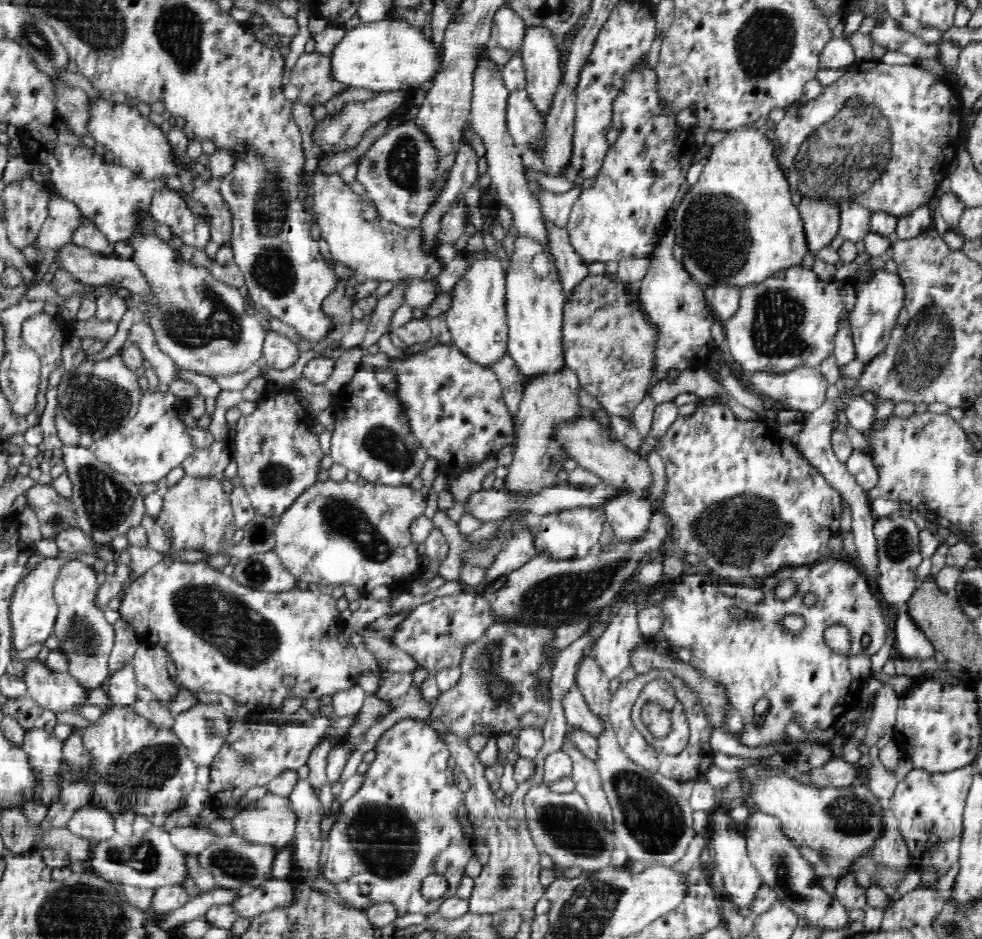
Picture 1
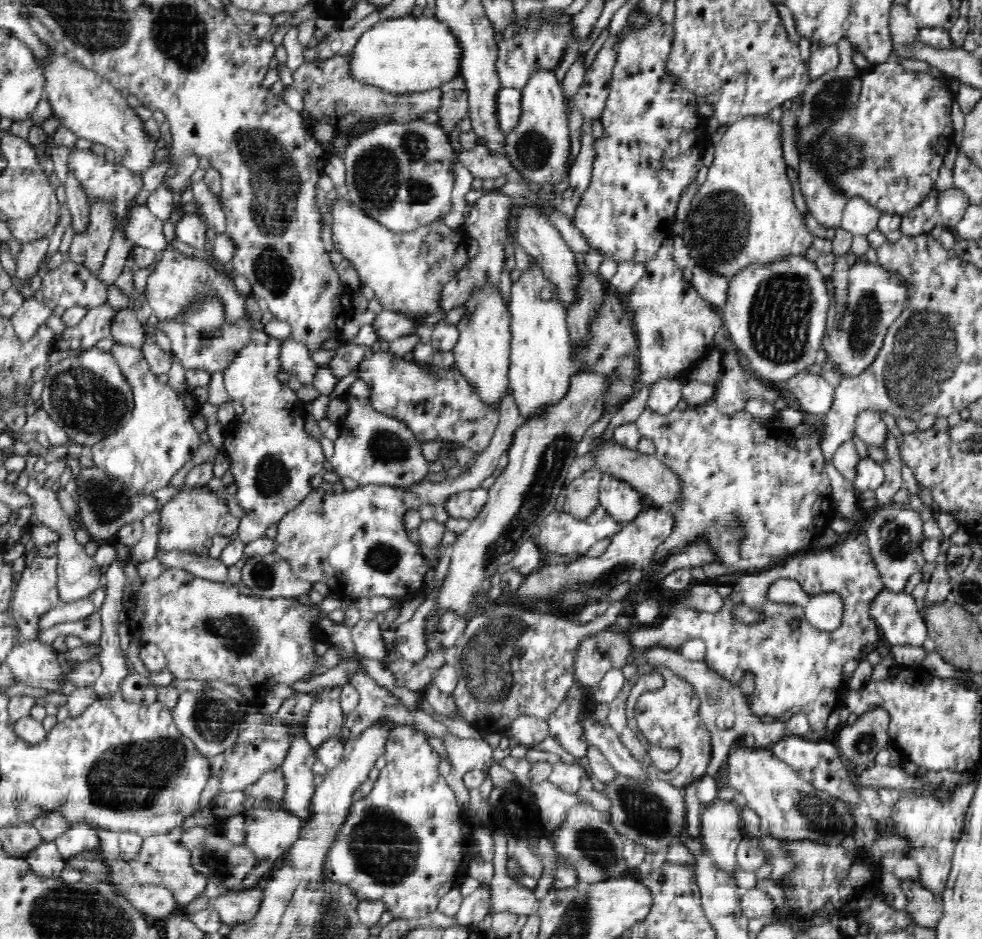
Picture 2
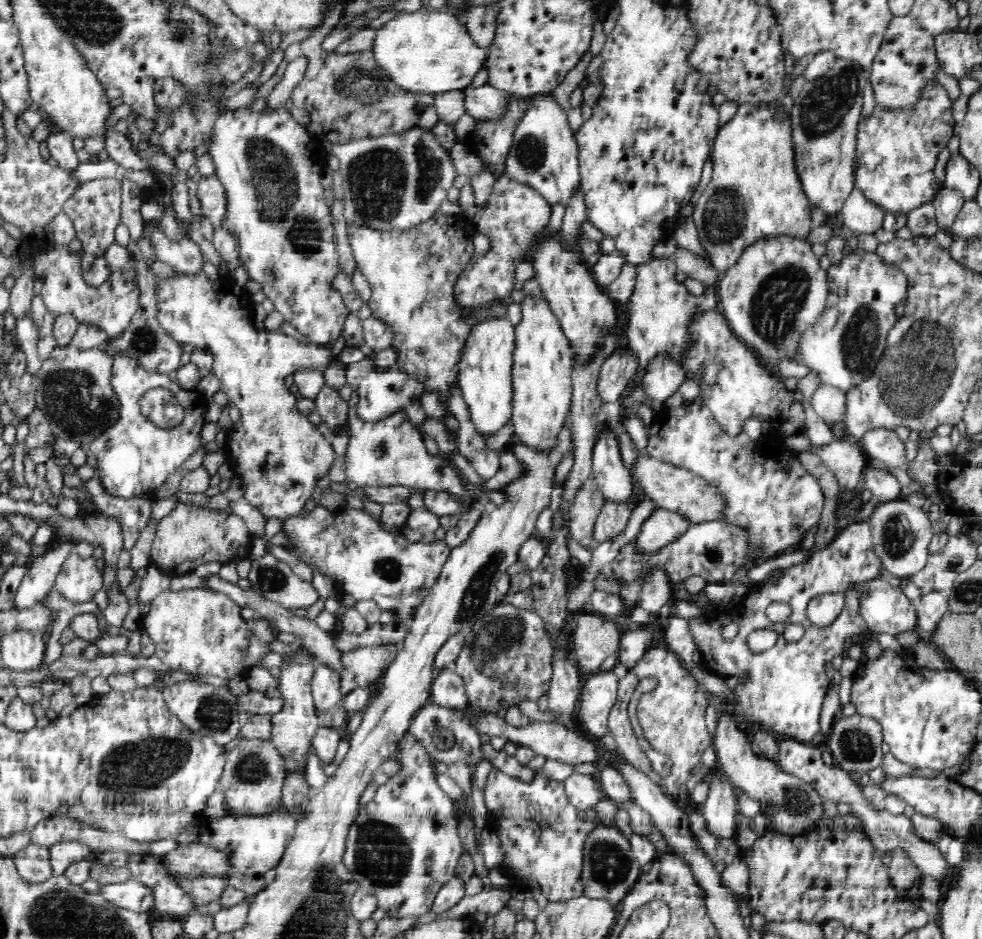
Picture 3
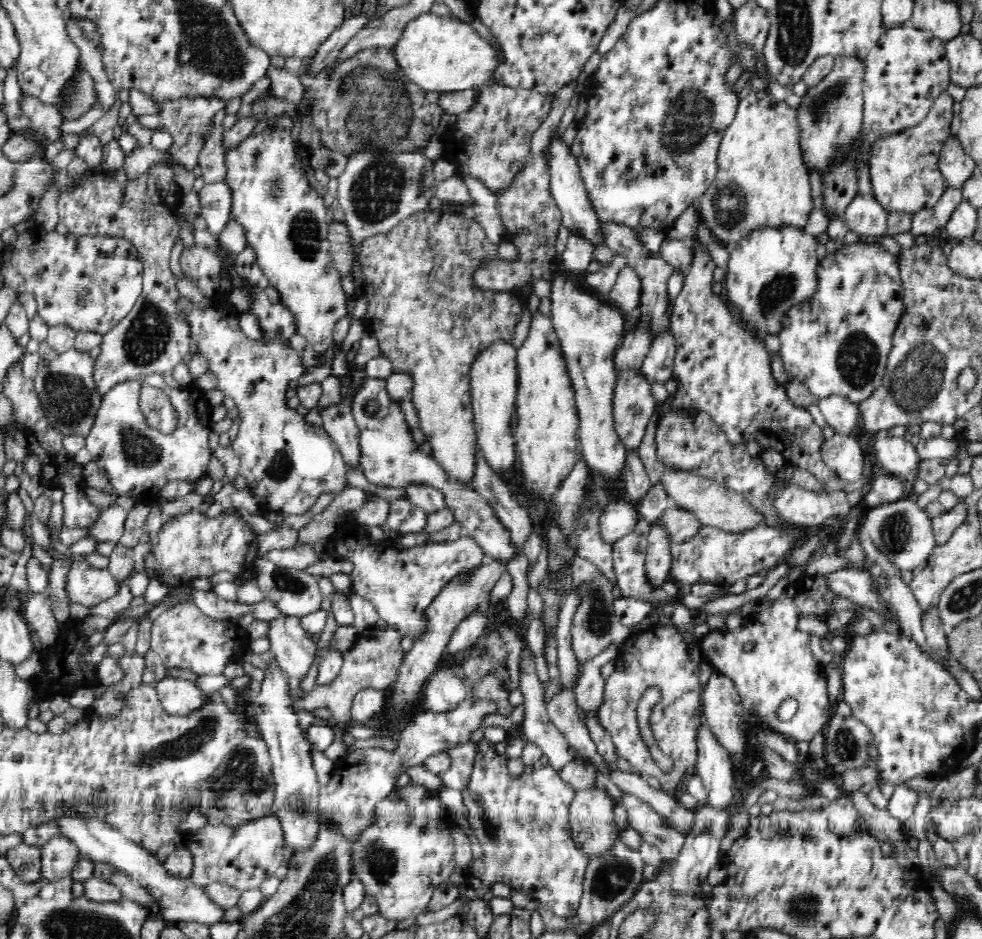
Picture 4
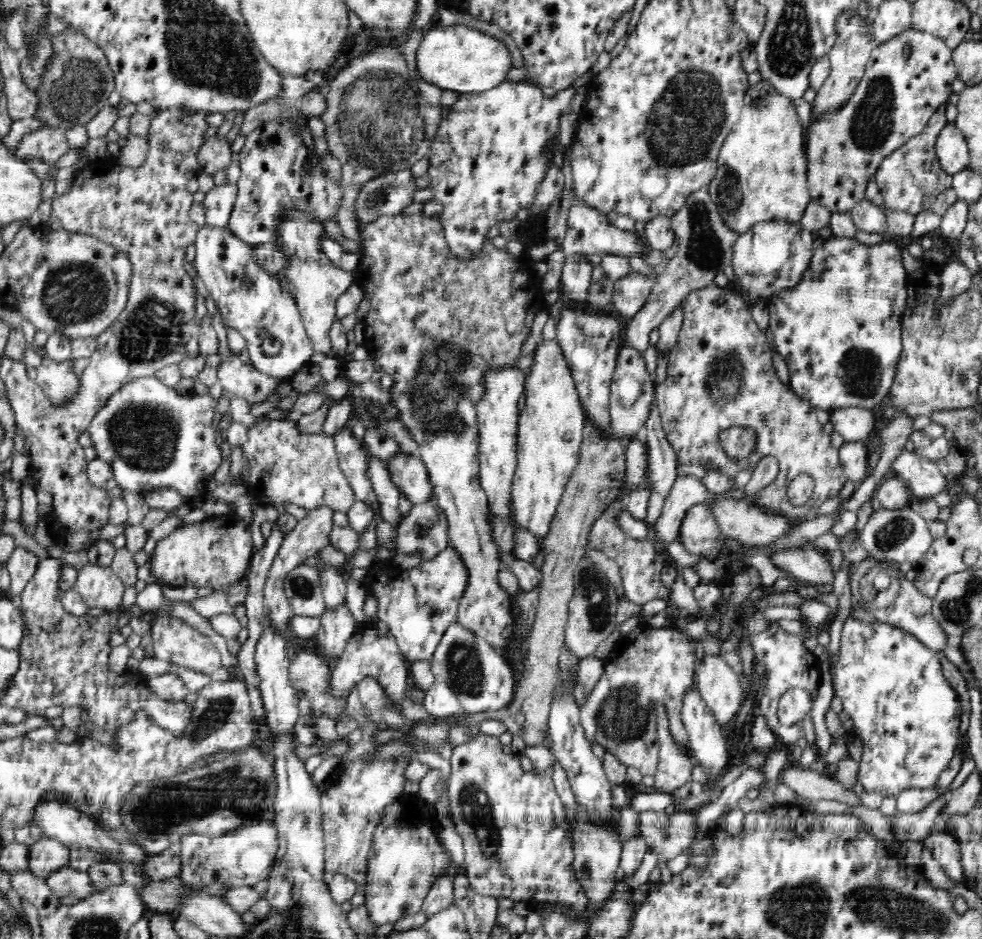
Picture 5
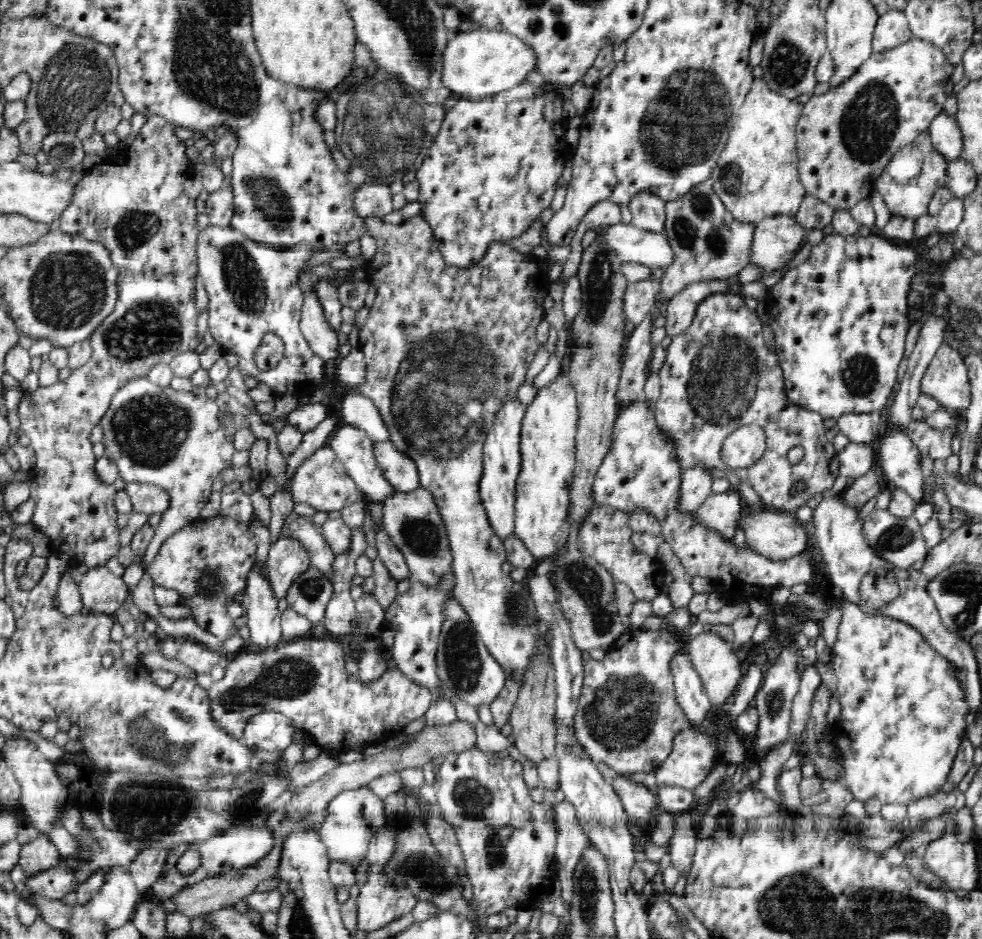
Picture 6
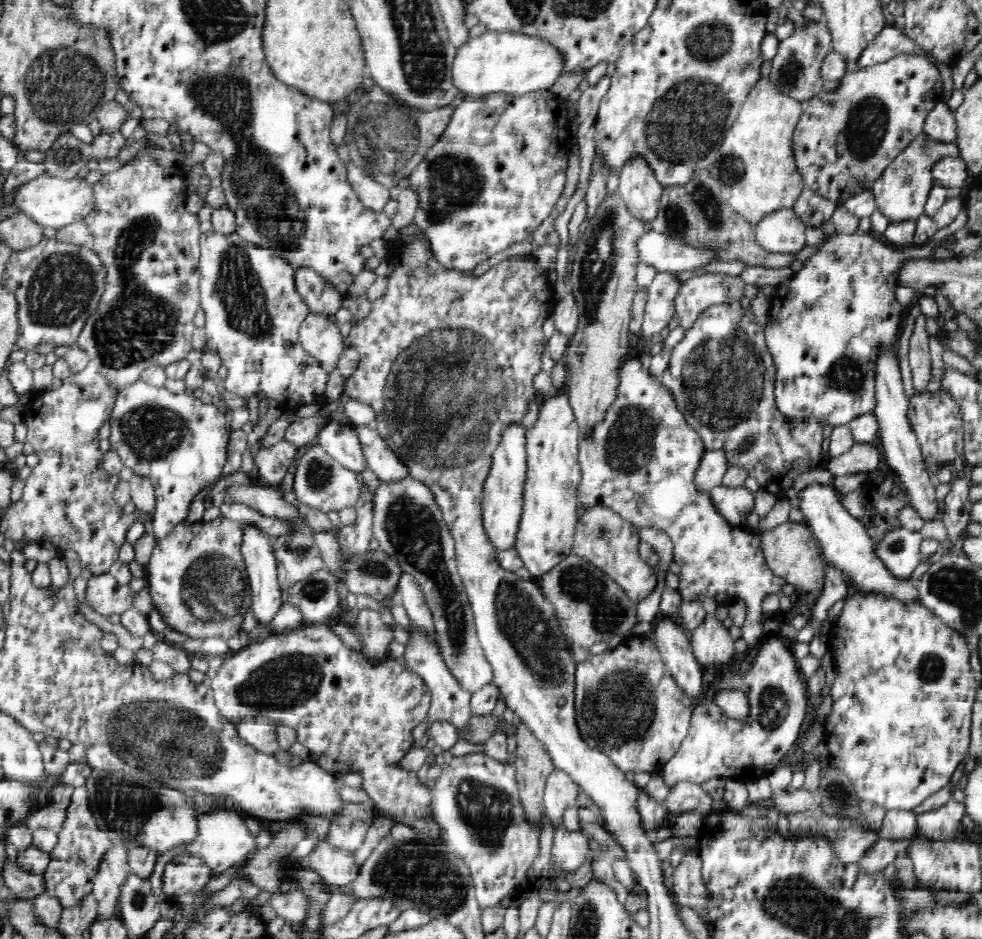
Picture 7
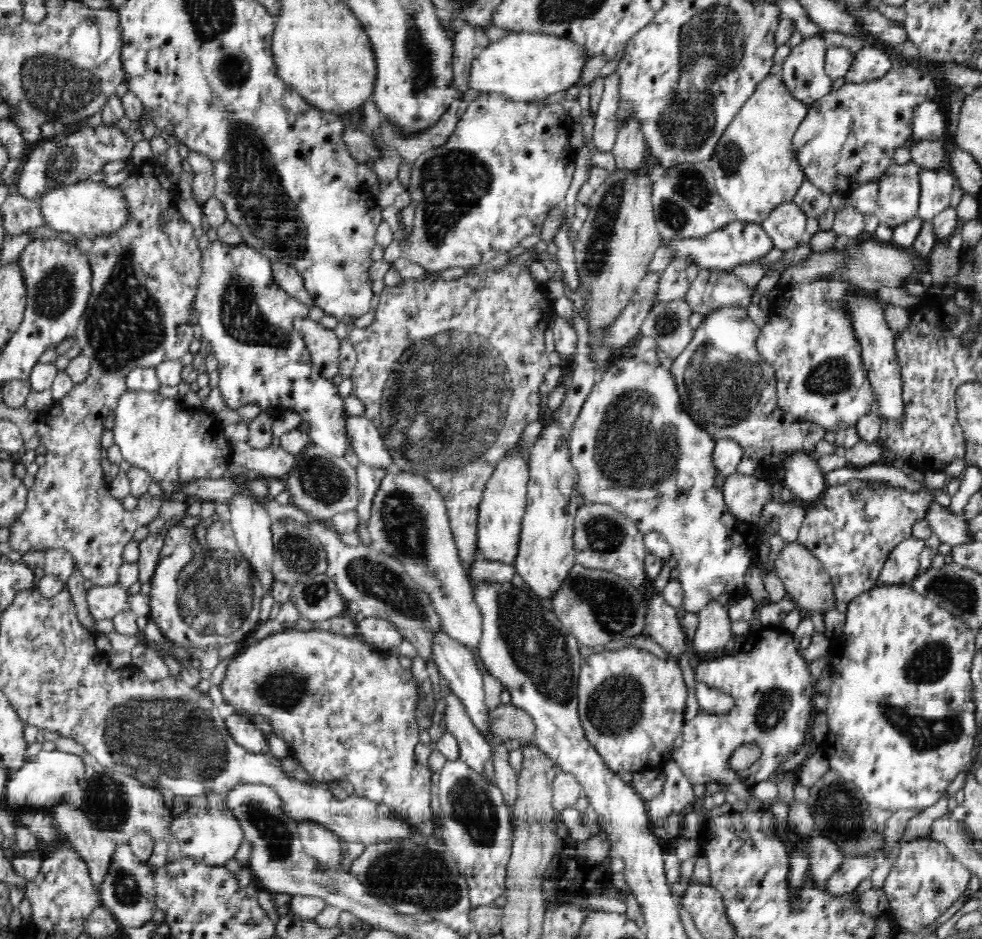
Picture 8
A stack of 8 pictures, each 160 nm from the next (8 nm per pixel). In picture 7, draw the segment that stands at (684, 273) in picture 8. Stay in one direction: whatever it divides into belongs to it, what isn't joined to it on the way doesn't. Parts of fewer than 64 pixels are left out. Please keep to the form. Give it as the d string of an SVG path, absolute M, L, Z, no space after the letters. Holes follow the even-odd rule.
M666 272L659 273L646 288L648 299L641 326L645 338L658 334L671 318L676 317L674 300L680 286L675 274Z

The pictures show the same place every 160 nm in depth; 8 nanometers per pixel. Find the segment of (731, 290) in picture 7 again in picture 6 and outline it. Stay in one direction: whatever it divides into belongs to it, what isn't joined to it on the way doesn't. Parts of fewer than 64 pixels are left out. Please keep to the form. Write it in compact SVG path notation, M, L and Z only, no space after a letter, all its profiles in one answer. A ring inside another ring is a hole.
M726 279L693 282L688 288L682 289L670 300L666 308L664 327L667 330L667 335L672 338L685 331L694 320L694 312L697 310L699 303L708 294L726 290L730 290L730 283Z

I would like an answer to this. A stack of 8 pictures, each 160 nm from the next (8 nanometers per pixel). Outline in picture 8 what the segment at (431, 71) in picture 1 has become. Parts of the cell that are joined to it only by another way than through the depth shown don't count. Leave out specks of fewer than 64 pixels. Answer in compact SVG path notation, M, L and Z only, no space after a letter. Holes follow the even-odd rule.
M512 33L477 51L467 75L470 88L505 95L514 102L535 102L576 86L589 60L578 44L546 33Z

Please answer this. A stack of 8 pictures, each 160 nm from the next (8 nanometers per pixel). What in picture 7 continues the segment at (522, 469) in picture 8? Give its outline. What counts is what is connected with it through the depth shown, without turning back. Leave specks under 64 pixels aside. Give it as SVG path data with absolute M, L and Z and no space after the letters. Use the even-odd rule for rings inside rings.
M520 421L503 427L502 438L491 455L491 470L483 483L482 517L486 535L498 551L515 547L523 512L523 487L527 478L526 433Z

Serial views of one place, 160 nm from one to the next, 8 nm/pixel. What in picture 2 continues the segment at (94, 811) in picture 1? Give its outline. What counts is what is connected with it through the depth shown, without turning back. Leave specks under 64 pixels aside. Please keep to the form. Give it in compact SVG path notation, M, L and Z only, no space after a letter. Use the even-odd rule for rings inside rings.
M74 822L70 823L62 834L58 834L55 843L65 862L70 860L72 856L76 856L78 852L92 851L100 846L98 830L92 823Z

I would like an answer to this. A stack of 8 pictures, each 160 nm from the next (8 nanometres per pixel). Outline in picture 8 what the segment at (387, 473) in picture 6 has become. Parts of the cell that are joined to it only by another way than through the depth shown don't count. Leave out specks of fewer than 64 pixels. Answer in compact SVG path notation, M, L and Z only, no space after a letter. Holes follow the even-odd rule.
M348 415L345 419L349 449L358 456L359 462L389 472L392 458L374 423L365 415Z

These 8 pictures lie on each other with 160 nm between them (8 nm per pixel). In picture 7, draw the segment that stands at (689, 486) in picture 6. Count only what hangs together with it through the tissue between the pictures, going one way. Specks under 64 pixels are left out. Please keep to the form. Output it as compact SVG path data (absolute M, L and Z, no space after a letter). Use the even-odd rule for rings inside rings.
M719 451L704 452L694 476L697 490L709 493L710 490L721 486L727 469L726 453Z

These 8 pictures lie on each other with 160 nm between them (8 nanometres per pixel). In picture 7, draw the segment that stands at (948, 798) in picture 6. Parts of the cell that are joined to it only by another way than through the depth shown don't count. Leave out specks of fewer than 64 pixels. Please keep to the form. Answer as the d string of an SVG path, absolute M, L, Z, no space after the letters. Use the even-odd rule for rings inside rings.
M950 799L941 807L916 814L917 830L934 840L954 839L964 813L965 804Z

